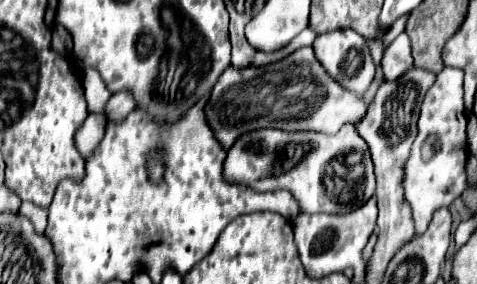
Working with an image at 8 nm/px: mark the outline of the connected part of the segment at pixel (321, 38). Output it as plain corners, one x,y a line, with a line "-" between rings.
336,29
336,31
328,31
324,35
318,35
314,41
314,53
316,53
316,59
320,61
320,65
324,65
326,73
330,73
330,77
340,81
340,85
344,85
344,89
354,91
358,97
364,95
366,87
374,79
374,61
370,57
368,49
364,47
364,39
352,29

